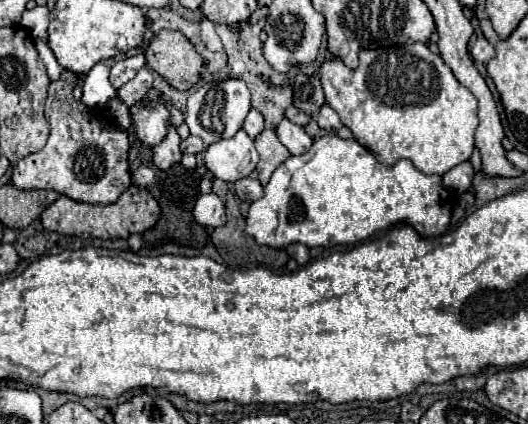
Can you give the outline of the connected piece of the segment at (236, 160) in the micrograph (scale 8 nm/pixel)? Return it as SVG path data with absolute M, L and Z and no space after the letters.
M239 130L233 138L211 144L205 152L205 166L225 182L235 182L249 176L259 162L253 140L245 130Z

